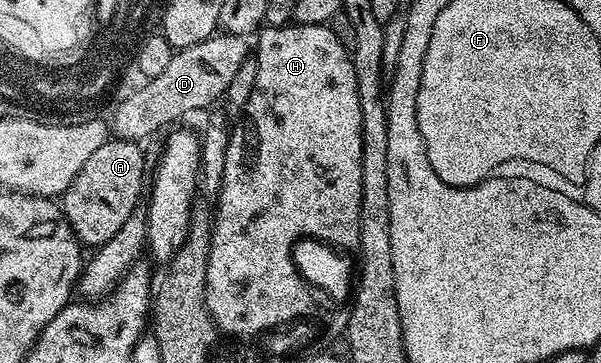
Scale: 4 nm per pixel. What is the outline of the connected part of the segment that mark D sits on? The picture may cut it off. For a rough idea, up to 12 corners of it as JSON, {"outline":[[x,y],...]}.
{"outline":[[224,31],[178,49],[113,113],[145,143],[224,98],[251,57]]}

